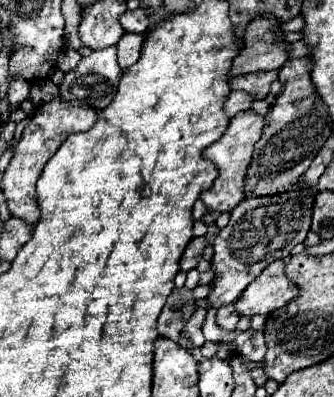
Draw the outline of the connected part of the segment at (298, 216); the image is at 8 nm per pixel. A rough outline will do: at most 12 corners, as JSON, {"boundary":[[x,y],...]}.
{"boundary":[[317,191],[247,197],[213,241],[213,309],[305,241]]}

